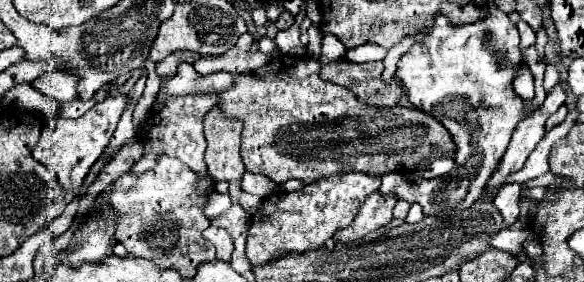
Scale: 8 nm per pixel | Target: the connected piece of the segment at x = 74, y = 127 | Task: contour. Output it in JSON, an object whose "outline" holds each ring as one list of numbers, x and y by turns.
{"outline":[[119,93,115,97,107,97,105,101,93,105,83,117,79,119,63,119,59,117,51,125,47,125,41,133,39,143,33,149,33,157,41,161,45,167,53,169,53,173,59,177,59,183,67,193,73,193,75,197,79,195,83,181,87,173,91,171,93,163,103,155,105,147,109,145,109,139,113,137,113,131,125,113,129,103,129,97,125,93]]}

